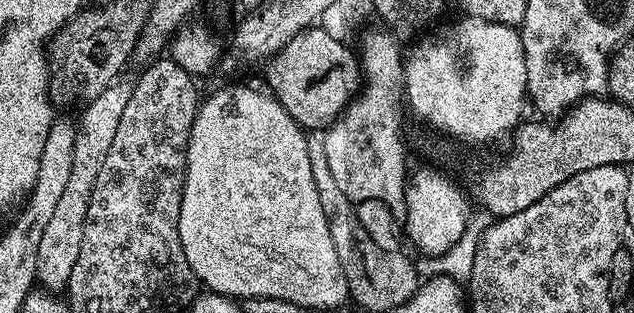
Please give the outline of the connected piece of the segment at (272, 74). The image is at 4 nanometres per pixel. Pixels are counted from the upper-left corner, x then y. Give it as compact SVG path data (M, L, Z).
M311 26L291 36L280 51L271 56L266 68L269 95L288 110L304 130L322 130L358 95L363 83L359 57L349 43L332 38L321 26Z

